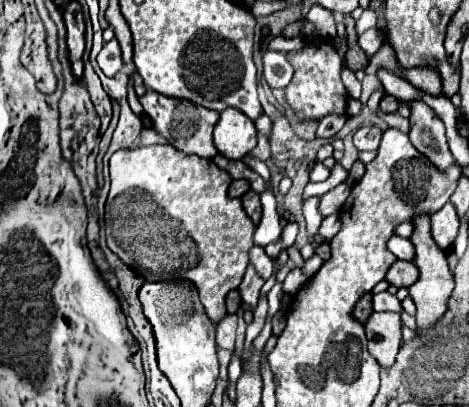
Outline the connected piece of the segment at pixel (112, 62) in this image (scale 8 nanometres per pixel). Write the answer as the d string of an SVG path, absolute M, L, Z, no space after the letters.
M112 39L102 47L102 51L98 53L98 65L106 77L114 77L122 69L124 61L122 61L122 51L116 39Z

